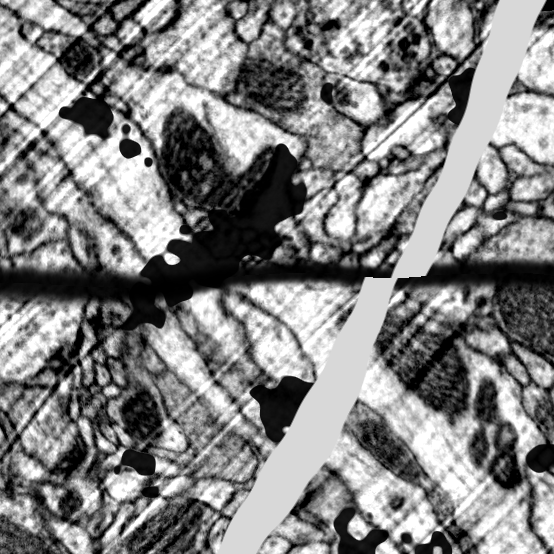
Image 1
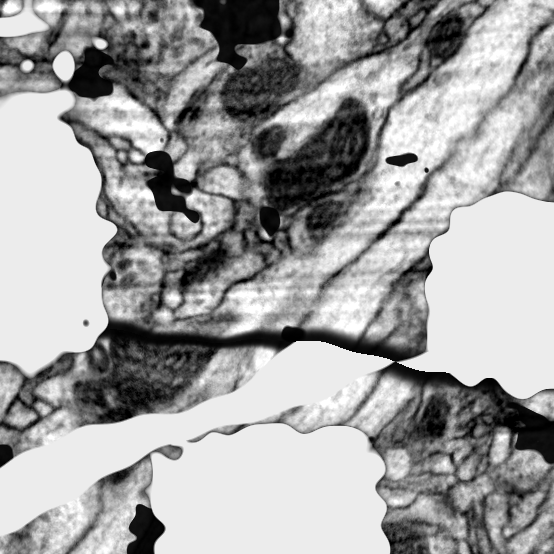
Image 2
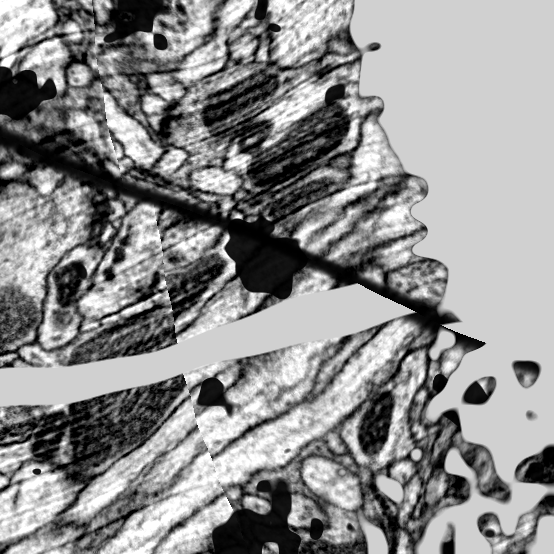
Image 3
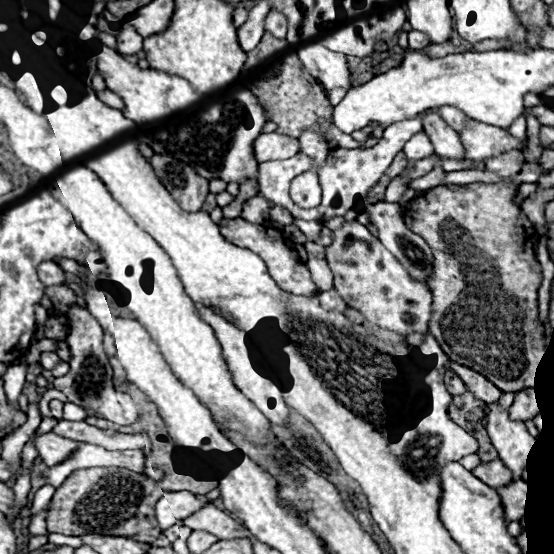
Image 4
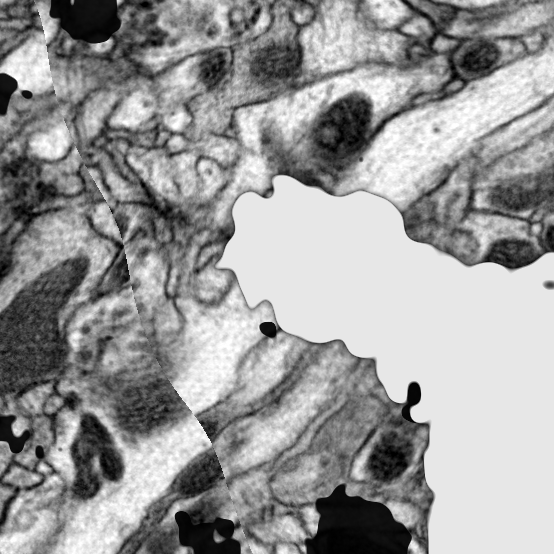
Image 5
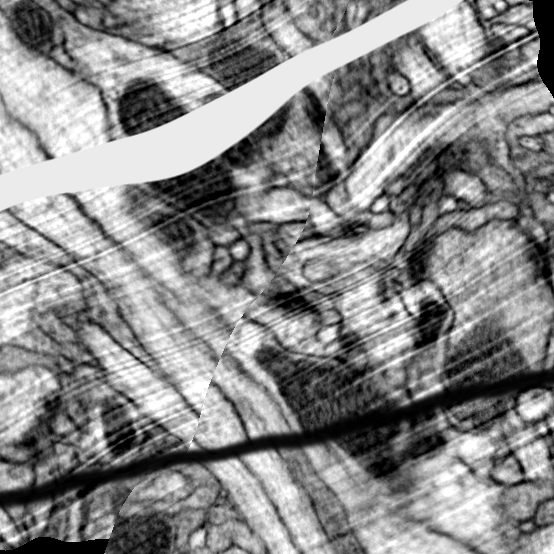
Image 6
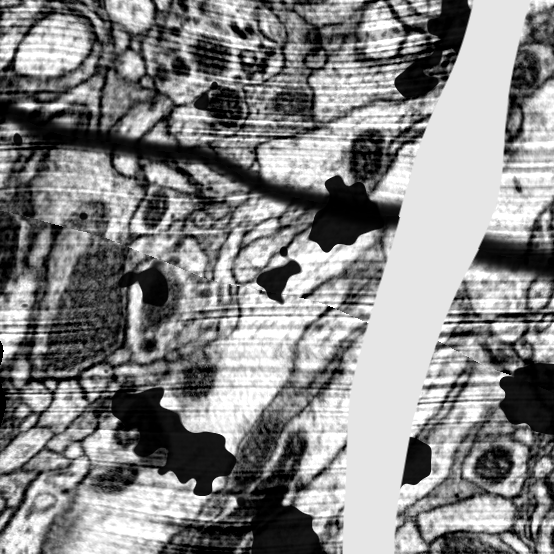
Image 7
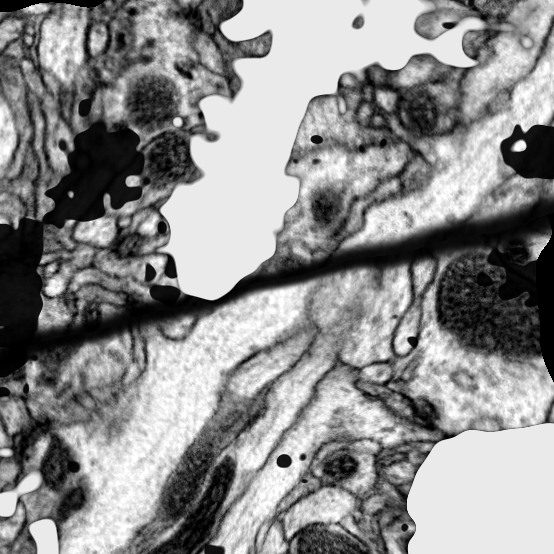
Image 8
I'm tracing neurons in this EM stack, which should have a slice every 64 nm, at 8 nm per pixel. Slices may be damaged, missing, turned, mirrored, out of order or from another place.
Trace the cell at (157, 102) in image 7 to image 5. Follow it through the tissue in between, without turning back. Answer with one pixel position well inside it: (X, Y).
(91, 122)

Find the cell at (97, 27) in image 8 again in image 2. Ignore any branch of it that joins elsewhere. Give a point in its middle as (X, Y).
(128, 3)

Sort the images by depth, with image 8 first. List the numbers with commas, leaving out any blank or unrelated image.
8, 7, 5, 1, 4, 2, 6, 3

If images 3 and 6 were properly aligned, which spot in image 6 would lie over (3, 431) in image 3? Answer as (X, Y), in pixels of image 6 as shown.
(479, 414)

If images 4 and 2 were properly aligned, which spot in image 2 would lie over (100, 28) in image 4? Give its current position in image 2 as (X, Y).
(424, 10)

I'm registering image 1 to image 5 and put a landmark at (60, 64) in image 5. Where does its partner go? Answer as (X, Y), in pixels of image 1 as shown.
(511, 104)

